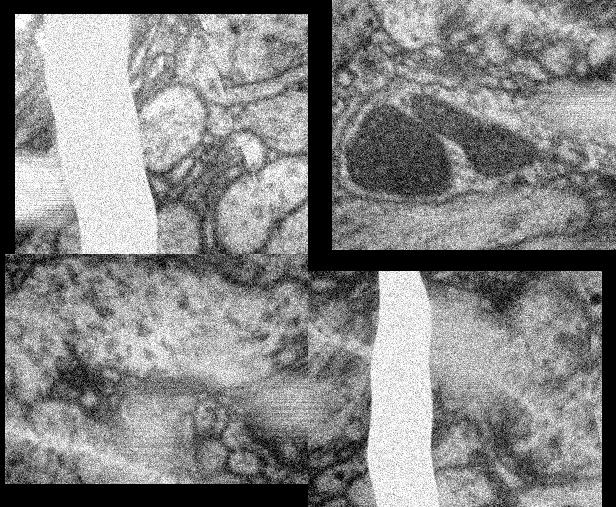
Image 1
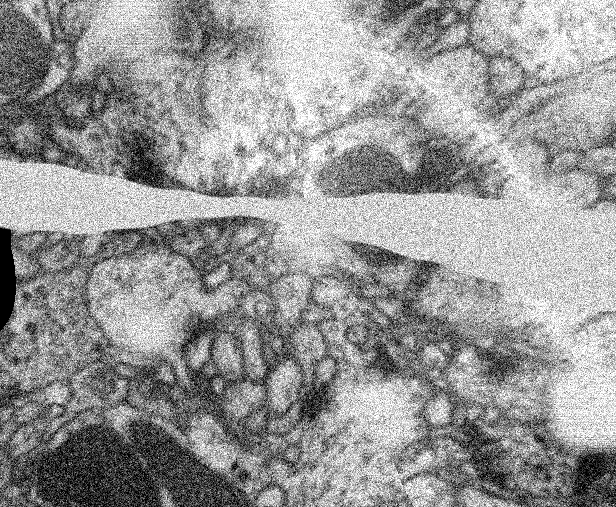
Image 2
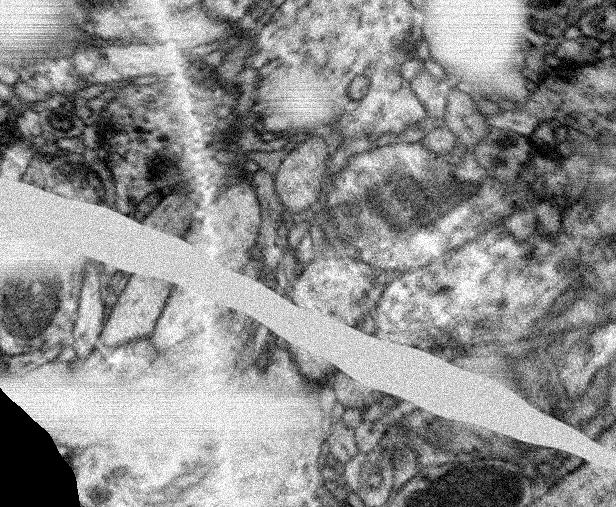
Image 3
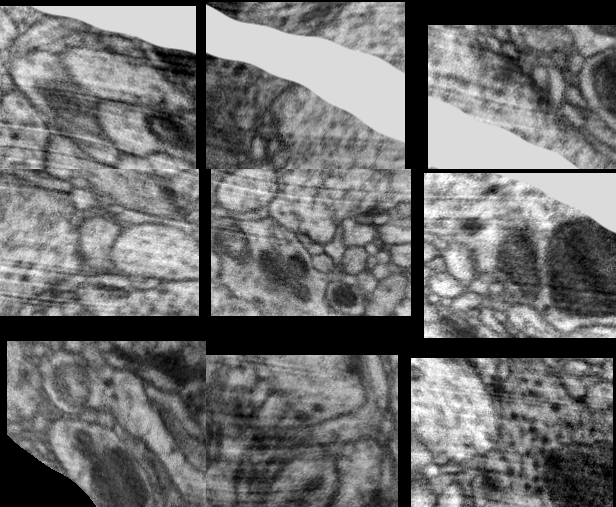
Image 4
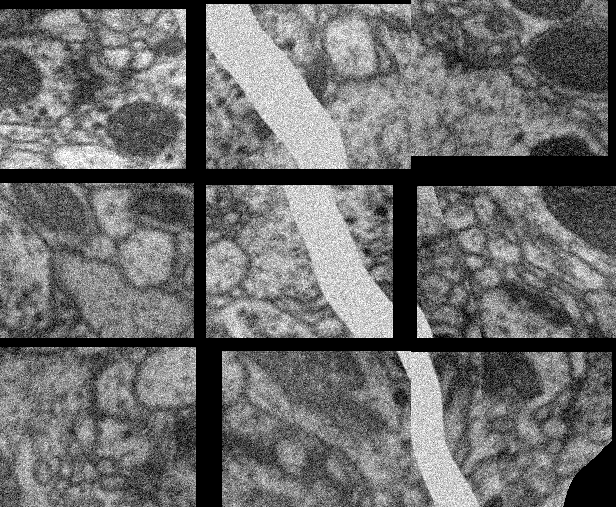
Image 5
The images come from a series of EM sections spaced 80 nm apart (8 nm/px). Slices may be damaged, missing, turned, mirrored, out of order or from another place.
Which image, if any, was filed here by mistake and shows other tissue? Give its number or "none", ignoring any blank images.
none

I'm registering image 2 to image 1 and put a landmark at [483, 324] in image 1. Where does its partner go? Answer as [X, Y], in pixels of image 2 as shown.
[481, 376]

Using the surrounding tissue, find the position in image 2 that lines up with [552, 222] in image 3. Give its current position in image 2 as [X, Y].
[276, 166]

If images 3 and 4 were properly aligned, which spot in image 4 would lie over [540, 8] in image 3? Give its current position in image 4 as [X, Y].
[510, 291]

